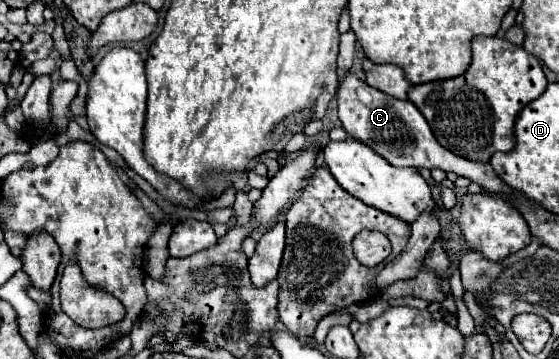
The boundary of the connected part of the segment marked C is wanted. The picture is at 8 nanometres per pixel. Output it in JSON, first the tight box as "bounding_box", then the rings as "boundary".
{"bounding_box":[336,69,510,191],"boundary":[[[350,69],[344,73],[344,79],[340,81],[336,99],[338,99],[338,117],[342,121],[342,127],[350,133],[350,137],[370,145],[378,155],[388,159],[388,163],[392,163],[394,167],[426,167],[426,169],[438,167],[446,173],[454,171],[456,175],[464,175],[470,181],[482,185],[486,191],[510,189],[508,185],[504,185],[500,177],[496,177],[494,169],[488,167],[488,163],[468,161],[444,149],[432,135],[432,129],[426,123],[424,115],[410,101],[400,101],[390,95],[384,95],[382,91],[358,79]]]}

